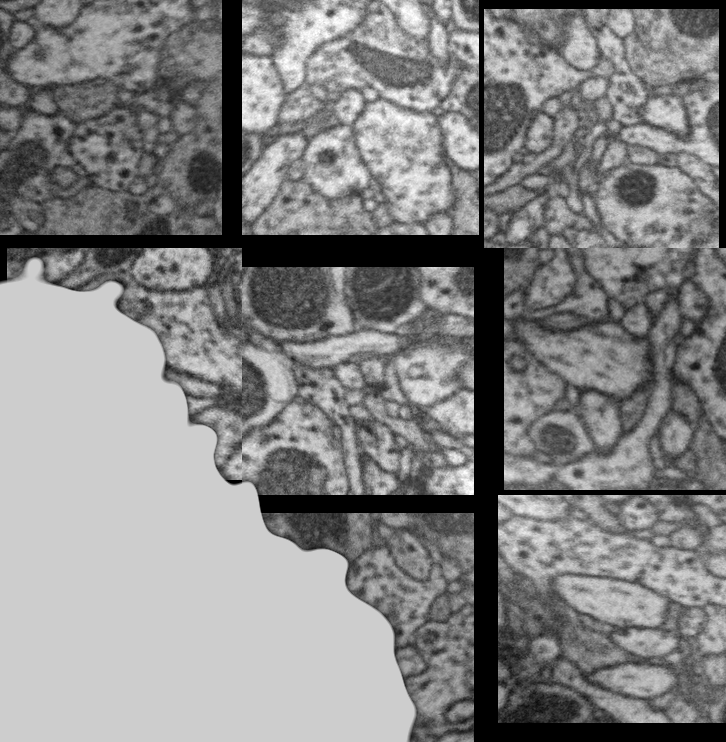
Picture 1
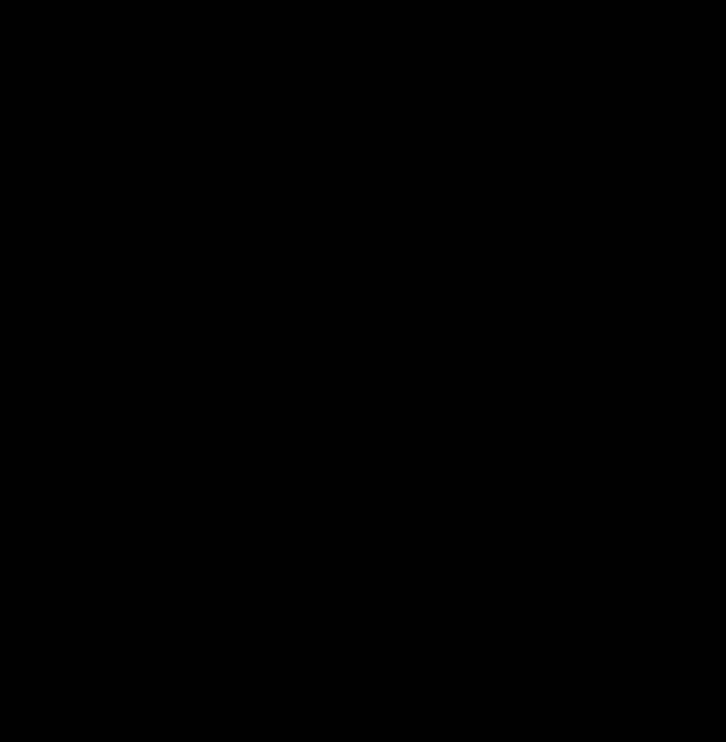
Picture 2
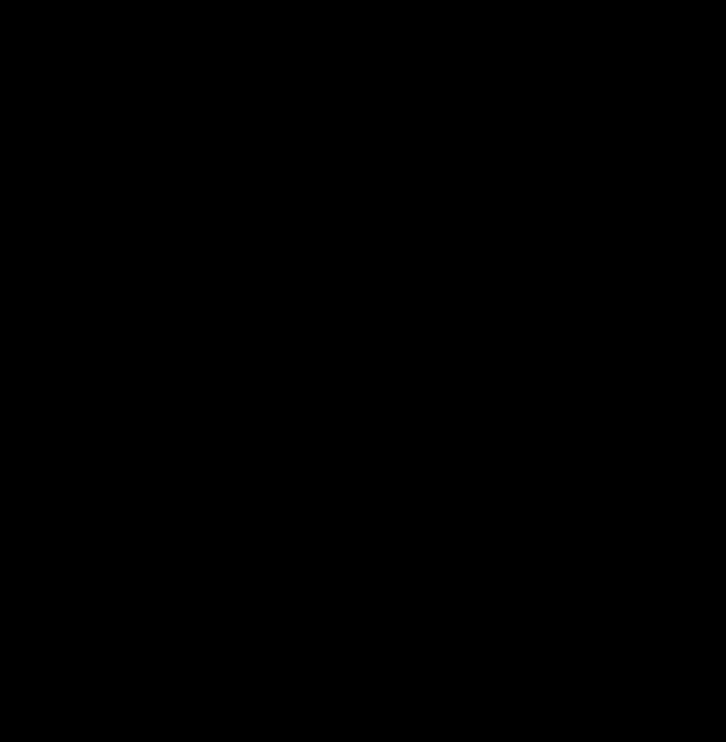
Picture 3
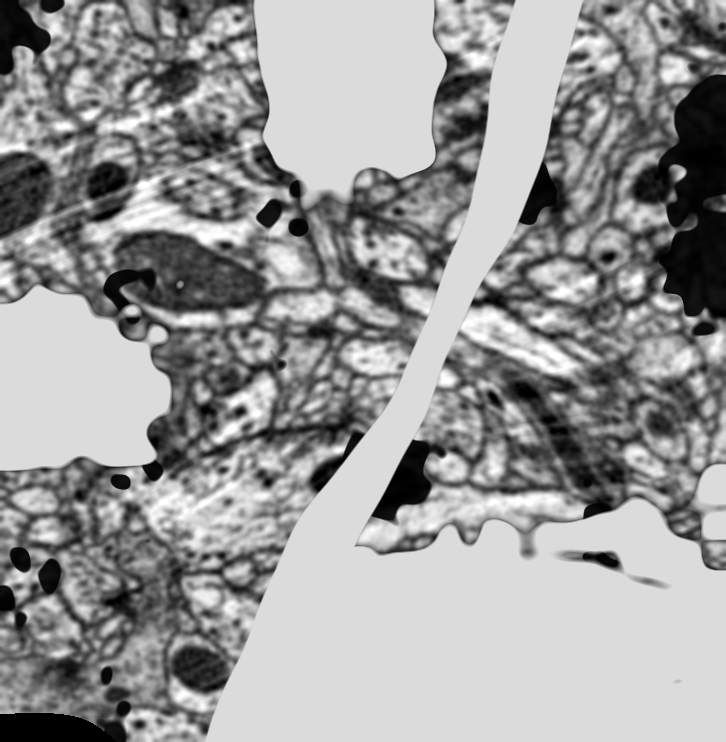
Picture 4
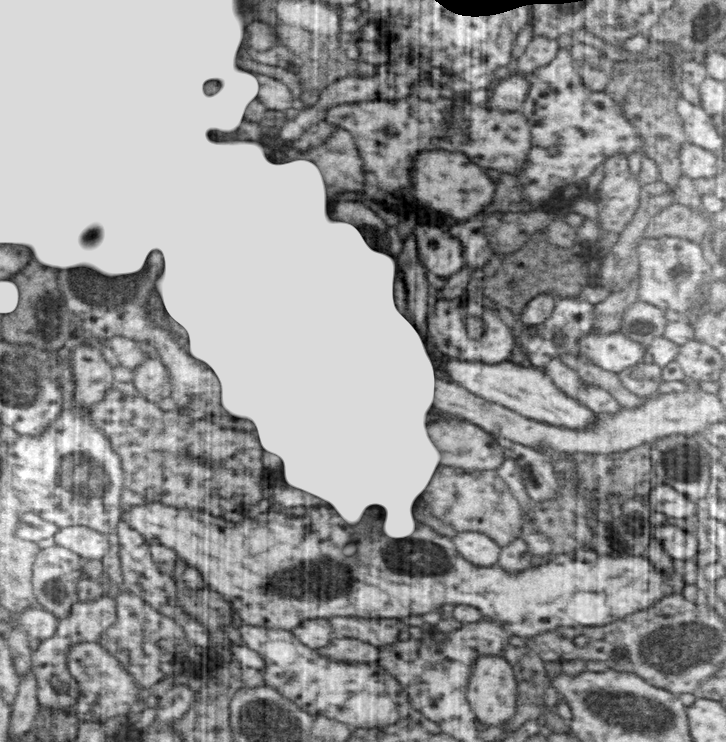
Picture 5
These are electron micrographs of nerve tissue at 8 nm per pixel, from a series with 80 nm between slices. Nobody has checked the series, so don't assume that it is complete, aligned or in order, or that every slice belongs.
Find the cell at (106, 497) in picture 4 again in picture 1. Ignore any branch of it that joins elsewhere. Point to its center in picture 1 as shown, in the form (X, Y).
(117, 39)

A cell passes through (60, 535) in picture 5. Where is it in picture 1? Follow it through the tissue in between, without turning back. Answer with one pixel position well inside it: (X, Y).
(61, 8)

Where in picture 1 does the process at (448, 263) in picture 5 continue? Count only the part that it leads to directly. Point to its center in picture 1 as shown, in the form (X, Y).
(676, 434)

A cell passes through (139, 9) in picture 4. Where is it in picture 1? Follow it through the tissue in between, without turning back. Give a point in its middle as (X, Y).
(409, 550)

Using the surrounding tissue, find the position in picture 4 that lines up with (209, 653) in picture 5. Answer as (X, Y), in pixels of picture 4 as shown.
(145, 599)

